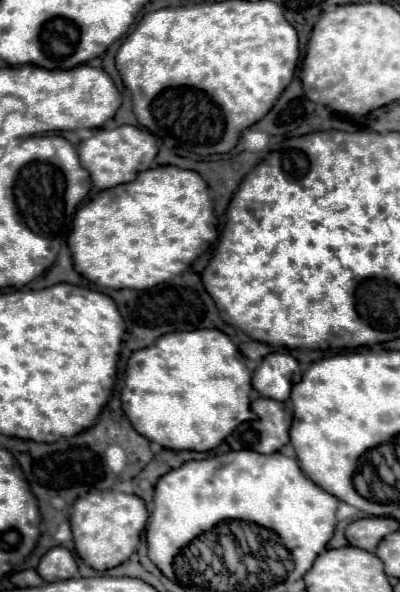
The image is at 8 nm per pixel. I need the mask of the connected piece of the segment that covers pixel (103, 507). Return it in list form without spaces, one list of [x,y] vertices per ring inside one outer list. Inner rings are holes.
[[[116,490],[90,492],[86,498],[78,498],[72,506],[70,524],[74,534],[74,546],[78,556],[94,570],[110,570],[126,562],[140,542],[140,534],[146,526],[146,506],[144,500],[134,494],[124,494]]]

